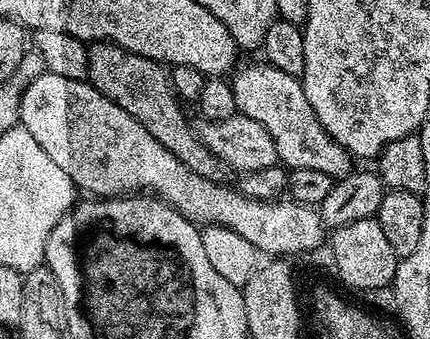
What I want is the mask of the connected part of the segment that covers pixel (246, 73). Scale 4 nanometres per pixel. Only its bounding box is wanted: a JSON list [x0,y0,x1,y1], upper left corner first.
[231,63,354,179]

